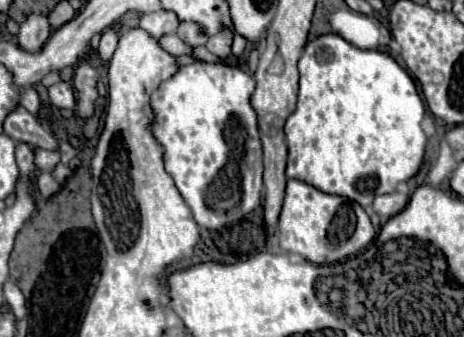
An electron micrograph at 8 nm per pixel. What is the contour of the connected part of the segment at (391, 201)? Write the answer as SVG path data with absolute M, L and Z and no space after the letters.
M394 191L394 193L388 193L388 195L378 195L374 199L374 211L386 221L392 215L398 215L406 207L406 203L408 203L408 193Z

